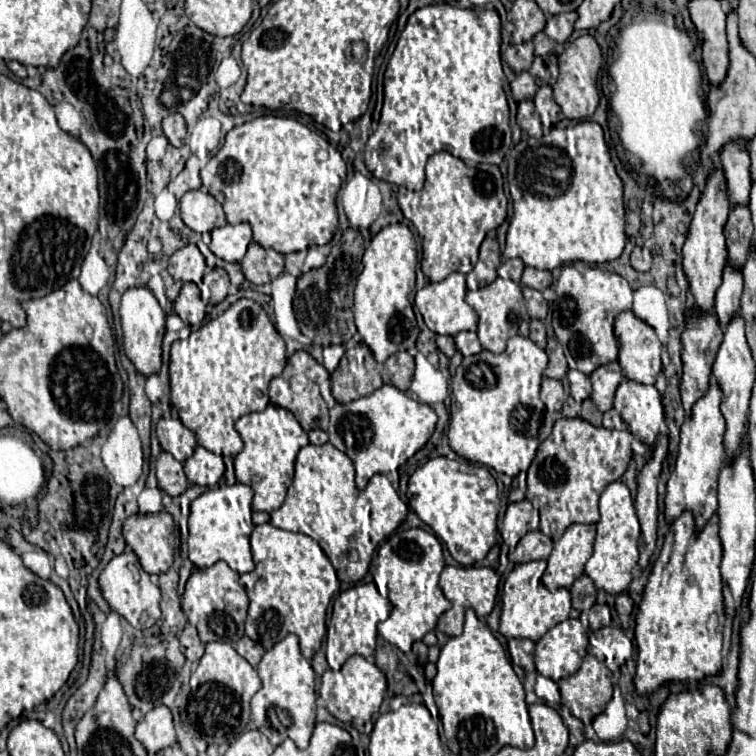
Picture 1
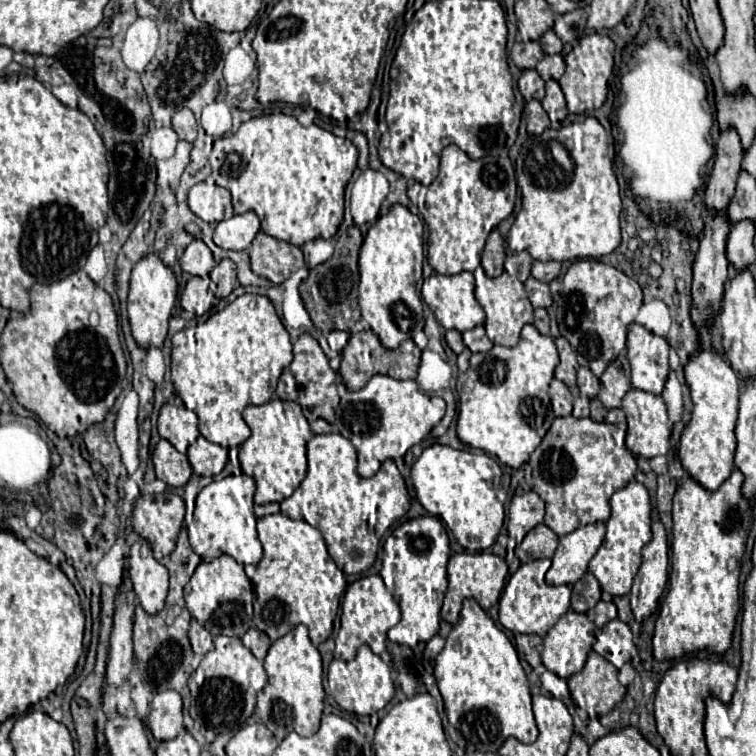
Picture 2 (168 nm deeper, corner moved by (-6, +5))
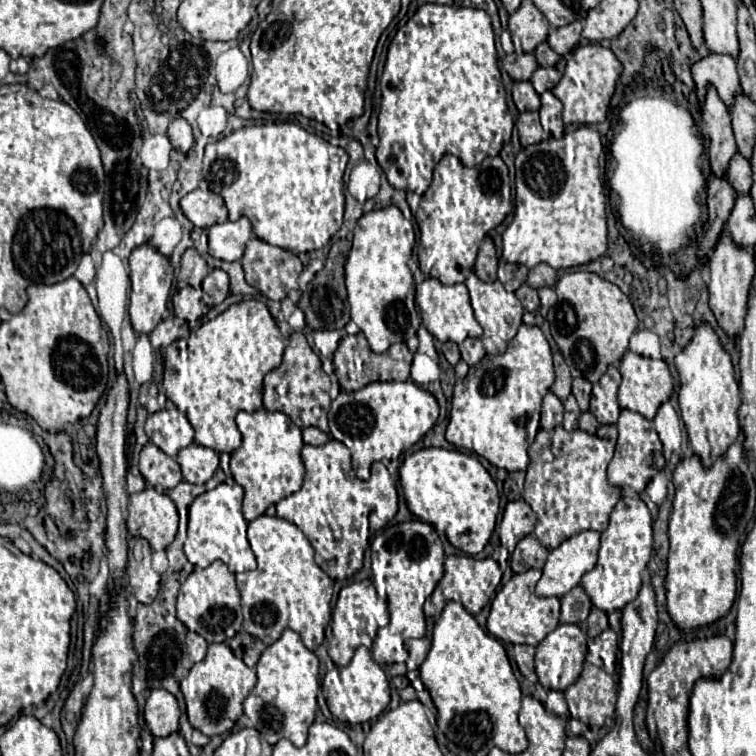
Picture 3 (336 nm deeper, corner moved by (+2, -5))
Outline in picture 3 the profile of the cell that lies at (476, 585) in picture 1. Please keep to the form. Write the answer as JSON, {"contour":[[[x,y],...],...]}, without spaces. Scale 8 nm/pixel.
{"contour":[[[451,555],[451,557],[445,559],[443,579],[437,583],[437,587],[431,593],[429,601],[425,601],[425,607],[423,607],[425,615],[427,617],[437,617],[447,601],[459,601],[459,603],[463,603],[463,607],[471,615],[475,615],[491,601],[491,597],[497,591],[499,581],[501,581],[501,569],[491,557],[475,559],[475,557],[469,557],[469,555]]]}

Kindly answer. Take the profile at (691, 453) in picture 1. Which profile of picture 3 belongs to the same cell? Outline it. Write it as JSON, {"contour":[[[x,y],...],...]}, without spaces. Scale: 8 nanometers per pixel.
{"contour":[[[701,321],[695,327],[695,335],[689,345],[675,355],[675,365],[681,381],[679,409],[689,433],[691,447],[697,455],[701,455],[703,465],[711,467],[711,463],[723,455],[723,451],[727,451],[727,447],[739,435],[737,409],[741,405],[741,391],[731,357],[723,349],[715,329],[707,321]]]}

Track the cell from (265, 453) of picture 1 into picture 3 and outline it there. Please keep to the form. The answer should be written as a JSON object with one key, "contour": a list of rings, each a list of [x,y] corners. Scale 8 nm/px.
{"contour":[[[265,409],[253,413],[239,411],[235,423],[243,435],[243,443],[237,451],[231,453],[231,473],[245,489],[243,517],[253,521],[261,517],[269,505],[275,505],[283,497],[301,489],[305,473],[301,461],[303,439],[301,429],[285,413],[271,413]]]}

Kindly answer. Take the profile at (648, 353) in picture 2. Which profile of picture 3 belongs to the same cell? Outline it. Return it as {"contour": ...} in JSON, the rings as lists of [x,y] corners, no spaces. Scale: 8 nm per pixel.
{"contour":[[[627,351],[619,365],[619,371],[621,371],[621,385],[619,385],[619,395],[617,395],[619,407],[637,411],[647,419],[653,419],[657,409],[665,401],[669,401],[669,397],[673,393],[673,377],[669,373],[667,363],[663,359],[647,359],[647,357]]]}

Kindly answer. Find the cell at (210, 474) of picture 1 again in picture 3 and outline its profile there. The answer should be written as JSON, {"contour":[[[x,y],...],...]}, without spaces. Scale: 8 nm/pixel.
{"contour":[[[191,443],[189,447],[177,453],[177,461],[187,483],[203,485],[207,479],[211,479],[211,475],[219,467],[219,453],[209,447]]]}

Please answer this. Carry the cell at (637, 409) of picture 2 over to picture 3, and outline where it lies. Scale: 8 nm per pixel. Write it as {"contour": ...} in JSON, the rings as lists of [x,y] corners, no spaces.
{"contour":[[[621,411],[621,417],[617,421],[617,429],[619,429],[619,441],[617,441],[617,449],[615,449],[615,457],[609,463],[607,469],[607,479],[611,485],[619,487],[619,489],[631,489],[633,493],[643,493],[647,483],[665,467],[665,457],[663,457],[663,445],[657,437],[655,425],[653,421],[645,419],[643,415],[635,413],[635,411]]]}

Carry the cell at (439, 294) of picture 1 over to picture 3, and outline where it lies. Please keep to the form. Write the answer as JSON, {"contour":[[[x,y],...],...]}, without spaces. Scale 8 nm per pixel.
{"contour":[[[427,277],[421,285],[417,285],[417,305],[421,309],[421,317],[423,317],[427,331],[443,343],[445,341],[463,343],[463,339],[481,337],[481,333],[483,333],[483,329],[475,321],[473,307],[469,303],[469,293],[467,293],[467,287],[463,283],[449,287],[433,277]]]}

